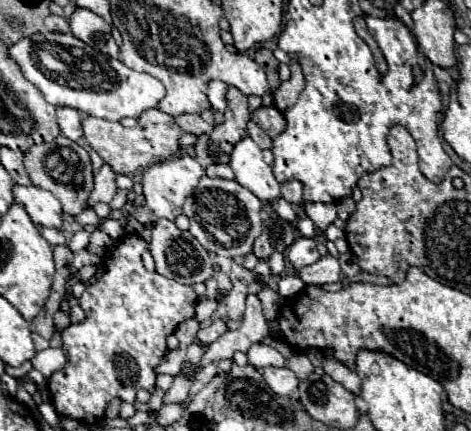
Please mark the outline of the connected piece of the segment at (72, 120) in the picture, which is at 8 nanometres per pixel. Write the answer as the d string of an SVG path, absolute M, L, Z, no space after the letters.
M56 108L56 114L58 114L60 130L66 138L78 140L84 134L84 130L82 130L82 112L78 112L76 108Z

